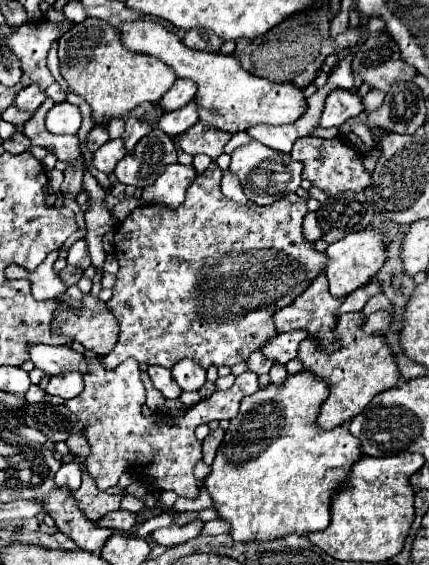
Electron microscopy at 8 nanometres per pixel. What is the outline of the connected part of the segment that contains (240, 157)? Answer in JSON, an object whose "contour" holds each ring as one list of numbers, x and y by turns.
{"contour":[[252,141,252,143,240,145,238,149,234,149,232,163,230,163,230,171,238,175,246,197,258,205,270,205,278,197,296,191,302,181,302,177,300,177,302,169,304,169,302,161,294,161,288,153,274,151,266,145,262,145,260,141]]}

